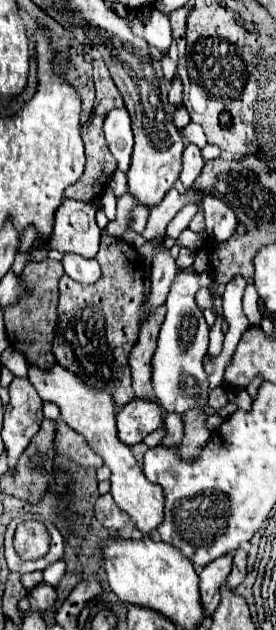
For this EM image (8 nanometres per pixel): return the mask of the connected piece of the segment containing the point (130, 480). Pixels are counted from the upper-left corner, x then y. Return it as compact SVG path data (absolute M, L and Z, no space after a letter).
M56 364L52 370L38 370L38 368L30 366L28 378L42 400L54 402L60 408L60 420L64 420L70 428L74 428L78 434L82 434L86 438L86 442L94 448L94 452L98 452L102 456L104 464L112 470L110 494L112 494L114 502L118 504L118 508L122 508L134 520L134 524L144 534L150 534L162 522L164 492L158 484L150 482L144 476L132 450L118 440L116 406L114 406L114 400L110 398L110 394L106 394L106 390L94 390L92 386L86 386L74 372L64 370L60 364Z

